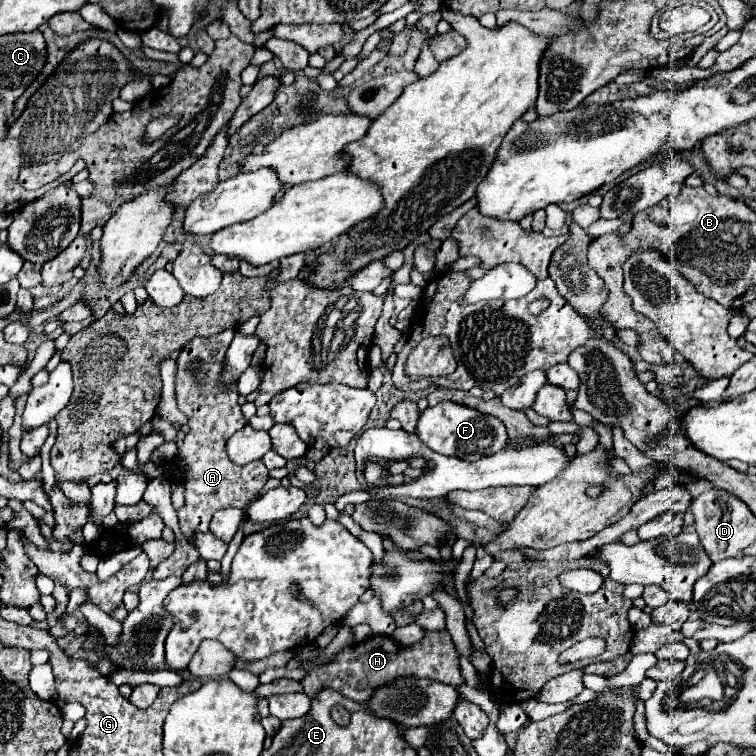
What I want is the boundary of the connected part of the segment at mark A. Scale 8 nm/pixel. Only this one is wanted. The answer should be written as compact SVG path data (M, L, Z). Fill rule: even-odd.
M229 328L221 334L209 336L209 338L193 338L189 344L185 344L185 348L179 352L177 356L177 370L175 370L175 398L177 398L177 406L179 410L187 416L187 424L189 424L189 432L183 438L183 444L177 450L177 458L167 462L167 472L171 472L171 476L175 480L183 482L185 488L185 506L177 512L179 514L179 526L181 532L191 540L193 532L207 532L209 530L209 522L213 518L215 512L223 510L223 508L247 508L257 494L261 492L261 488L265 486L265 480L269 478L269 470L261 460L249 462L249 464L233 464L229 462L229 458L225 458L223 454L223 446L225 440L229 436L233 436L237 430L241 430L245 426L241 408L239 408L239 392L237 392L237 384L225 384L223 380L223 372L225 372L225 352L227 346L233 340L235 330Z

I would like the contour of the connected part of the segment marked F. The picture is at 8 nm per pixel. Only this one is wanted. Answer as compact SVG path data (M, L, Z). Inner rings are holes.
M439 402L437 406L429 406L425 412L421 412L417 420L417 434L431 450L469 462L503 450L507 442L507 430L501 420L455 402Z

